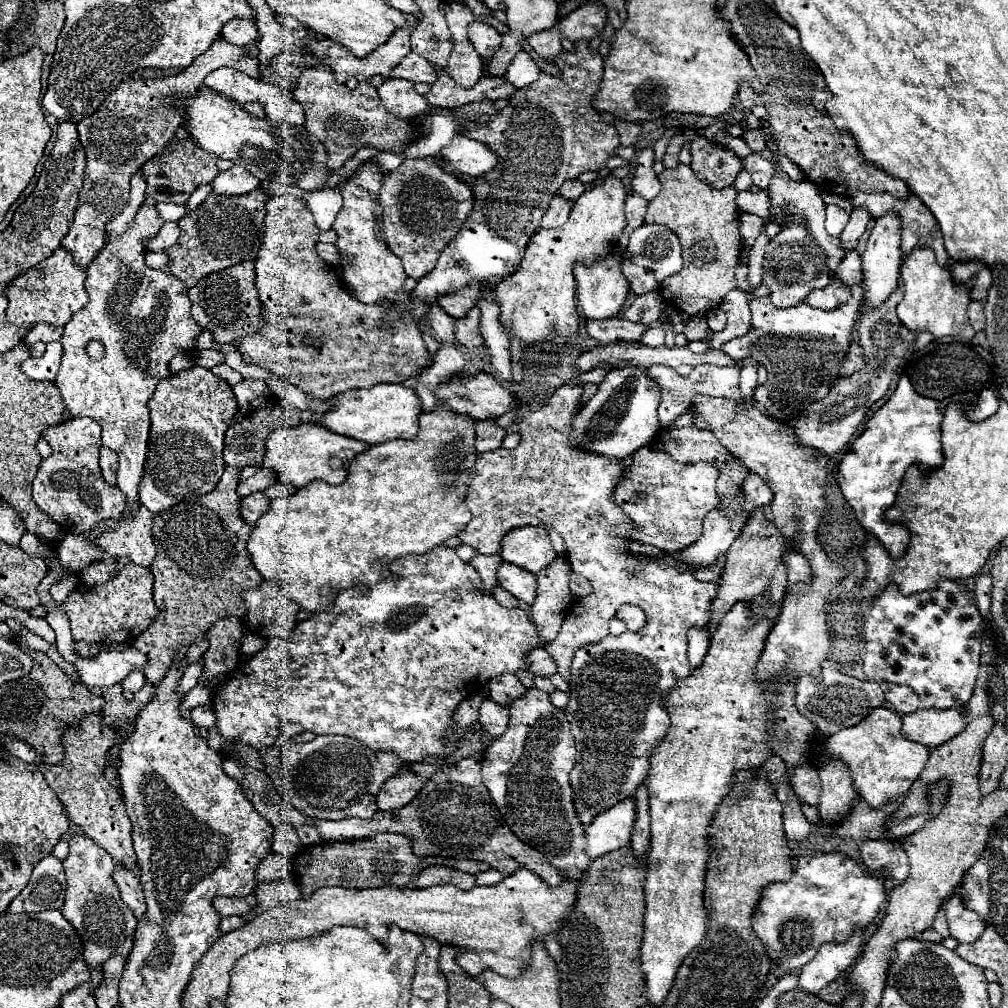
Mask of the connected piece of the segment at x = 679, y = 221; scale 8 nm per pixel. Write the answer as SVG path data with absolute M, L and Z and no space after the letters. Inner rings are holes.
M679 164L677 168L663 170L659 176L661 192L647 204L645 224L665 224L681 240L683 246L683 268L677 276L665 278L659 292L667 304L675 306L687 316L709 312L717 308L725 294L737 286L735 270L741 256L741 234L739 234L739 212L735 210L733 188L711 188L703 184L689 166Z

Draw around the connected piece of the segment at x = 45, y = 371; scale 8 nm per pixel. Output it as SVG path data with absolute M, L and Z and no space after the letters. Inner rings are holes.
M49 342L47 350L41 358L27 358L21 364L21 370L31 378L31 380L49 380L53 382L59 370L59 360L61 360L63 348L61 342Z

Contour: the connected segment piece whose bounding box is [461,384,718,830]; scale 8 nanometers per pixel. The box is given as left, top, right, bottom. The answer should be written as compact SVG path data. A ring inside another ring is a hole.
M565 384L565 386L559 386L559 388L555 390L555 394L549 398L549 402L547 402L541 410L527 414L527 416L519 422L521 444L519 444L517 448L513 448L513 450L497 448L497 450L479 454L479 458L477 458L477 462L475 462L475 478L473 478L473 482L471 482L469 490L467 490L469 494L467 494L467 498L465 498L467 508L471 510L473 518L471 518L471 522L467 524L467 528L461 532L461 538L463 538L463 544L473 546L479 554L493 554L493 552L499 552L499 550L501 550L501 538L505 538L505 534L507 534L509 530L513 530L513 528L519 528L519 526L553 528L553 530L565 540L567 558L569 558L569 562L571 562L573 572L585 576L585 578L591 582L593 592L591 592L589 596L585 596L585 598L575 600L575 604L569 606L569 610L567 610L567 614L565 614L565 620L563 620L563 626L561 626L557 638L555 638L553 642L549 642L549 646L545 646L545 650L555 658L557 670L561 676L567 682L570 682L571 680L571 684L569 684L569 696L571 696L571 698L569 698L569 702L567 702L567 706L565 706L565 714L567 720L569 720L571 732L573 732L575 746L577 746L577 764L575 764L575 768L571 770L569 776L571 776L571 788L573 788L573 804L575 804L579 822L583 824L583 830L585 830L585 828L589 826L589 822L591 822L597 814L601 814L601 810L609 810L611 806L615 806L615 804L621 802L623 798L631 796L633 790L635 790L639 784L645 782L645 778L647 778L647 774L649 774L649 768L651 768L651 764L649 764L651 752L653 752L653 748L657 748L657 746L661 744L663 736L665 736L667 730L669 730L669 716L667 716L663 698L667 696L667 692L669 692L673 686L677 686L679 680L683 680L683 678L687 678L687 676L691 674L689 662L687 662L687 634L689 634L691 628L703 628L703 626L709 622L709 604L711 604L711 600L717 596L718 583L699 582L699 580L697 580L693 574L689 574L689 572L685 574L685 572L681 572L681 570L675 568L675 566L659 564L659 562L655 562L655 560L651 560L651 558L641 558L641 554L631 552L629 544L633 542L633 540L631 540L631 534L633 534L633 530L635 530L633 520L627 518L627 514L613 502L613 490L617 488L617 484L621 482L625 470L629 468L627 460L621 462L621 460L617 460L617 458L605 458L603 454L585 452L585 450L579 450L579 448L571 446L571 442L569 442L571 424L575 422L575 416L581 412L581 396L583 396L583 384L575 384L575 386ZM621 604L635 604L635 606L639 606L639 608L645 612L645 616L647 616L647 624L643 626L641 632L639 632L639 630L637 630L637 632L629 632L629 630L627 630L627 632L623 632L621 636L611 636L611 634L607 636L607 622L611 620L611 614L615 614L617 608L619 608Z

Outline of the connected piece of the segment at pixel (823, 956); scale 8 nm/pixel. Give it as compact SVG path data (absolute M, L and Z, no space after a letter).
M863 932L853 934L845 944L823 944L821 950L815 954L813 962L803 966L799 974L799 988L817 994L829 982L839 978L841 972L845 972L857 960L861 936Z

